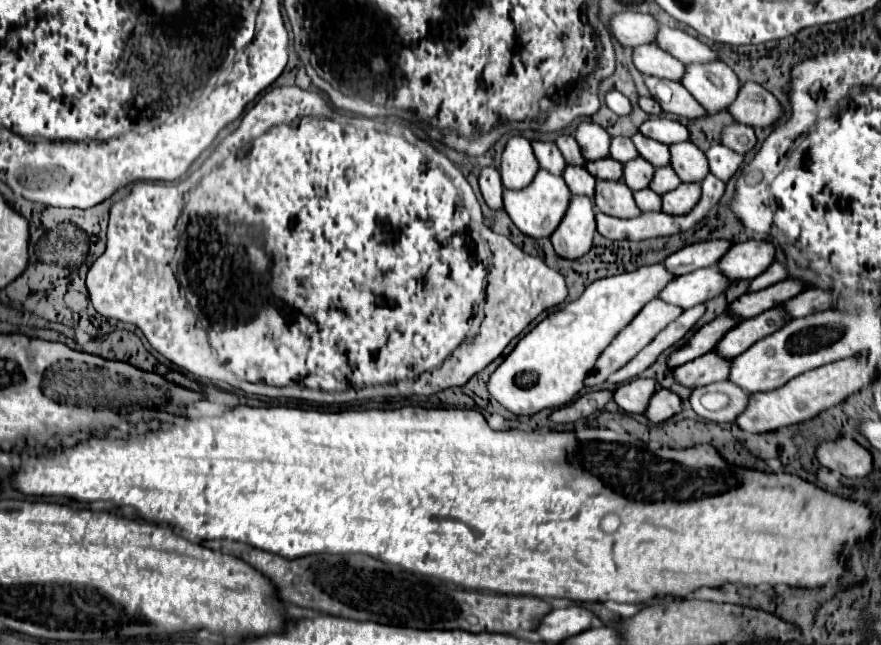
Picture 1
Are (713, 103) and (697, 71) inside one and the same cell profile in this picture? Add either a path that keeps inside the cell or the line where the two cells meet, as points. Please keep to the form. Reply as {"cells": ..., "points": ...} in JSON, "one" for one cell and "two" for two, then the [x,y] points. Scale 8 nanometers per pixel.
{"cells":"one","points":[[714,102]]}

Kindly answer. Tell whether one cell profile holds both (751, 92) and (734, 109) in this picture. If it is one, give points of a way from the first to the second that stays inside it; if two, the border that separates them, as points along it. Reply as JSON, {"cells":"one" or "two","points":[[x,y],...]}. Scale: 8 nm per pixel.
{"cells":"one","points":[[741,99]]}

